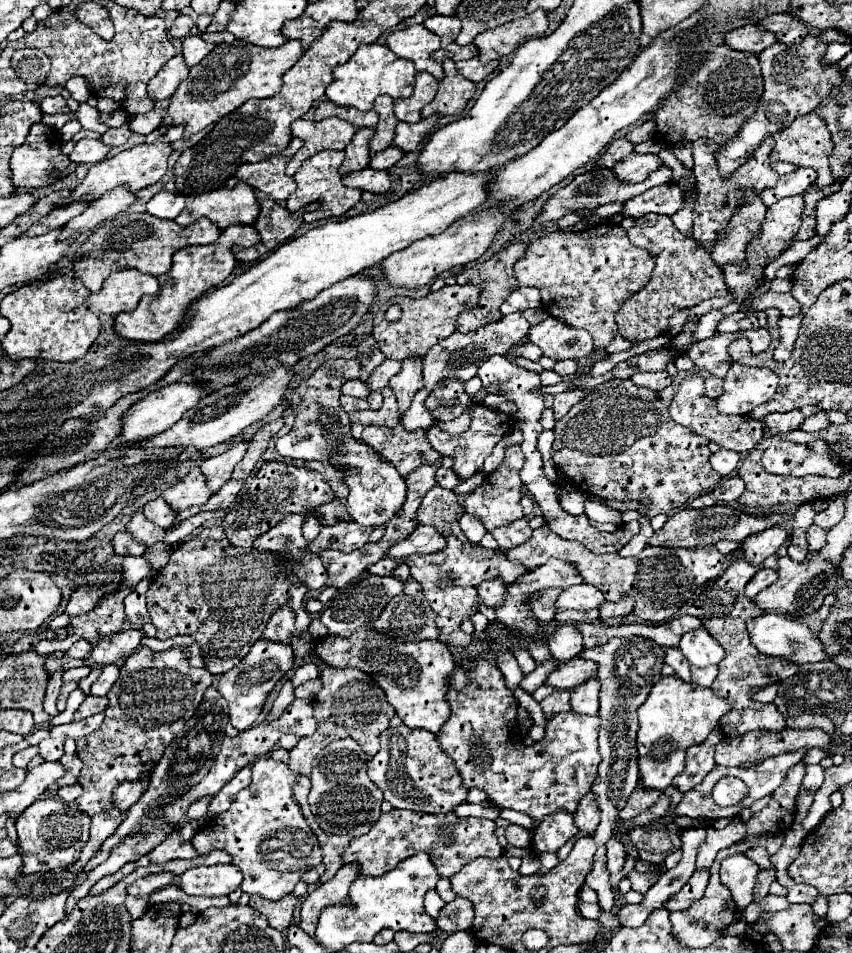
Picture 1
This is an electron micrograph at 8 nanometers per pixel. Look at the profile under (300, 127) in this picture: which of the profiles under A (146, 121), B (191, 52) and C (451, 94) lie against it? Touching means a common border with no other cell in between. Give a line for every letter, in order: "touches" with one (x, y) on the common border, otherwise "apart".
A: apart
B: apart
C: apart

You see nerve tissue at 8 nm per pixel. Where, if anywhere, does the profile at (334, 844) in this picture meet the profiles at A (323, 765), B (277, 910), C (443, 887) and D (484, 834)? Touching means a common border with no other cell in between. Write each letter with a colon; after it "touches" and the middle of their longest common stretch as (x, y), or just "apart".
A: touches (327, 831)
B: apart
C: apart
D: touches (343, 851)

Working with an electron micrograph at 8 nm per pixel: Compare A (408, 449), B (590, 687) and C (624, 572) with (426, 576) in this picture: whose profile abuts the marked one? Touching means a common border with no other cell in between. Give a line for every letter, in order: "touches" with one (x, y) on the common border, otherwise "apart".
A: apart
B: apart
C: touches (516, 562)

